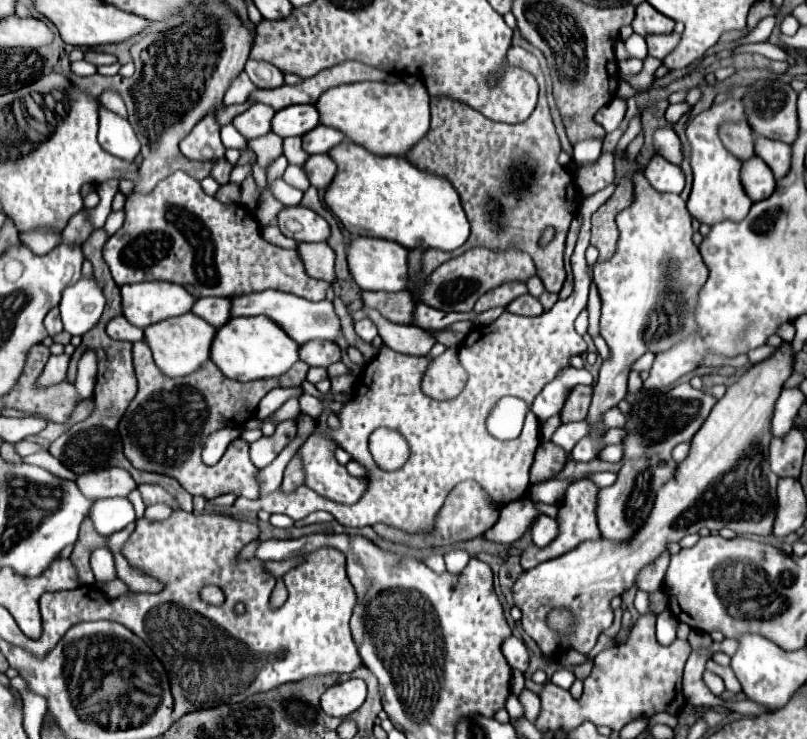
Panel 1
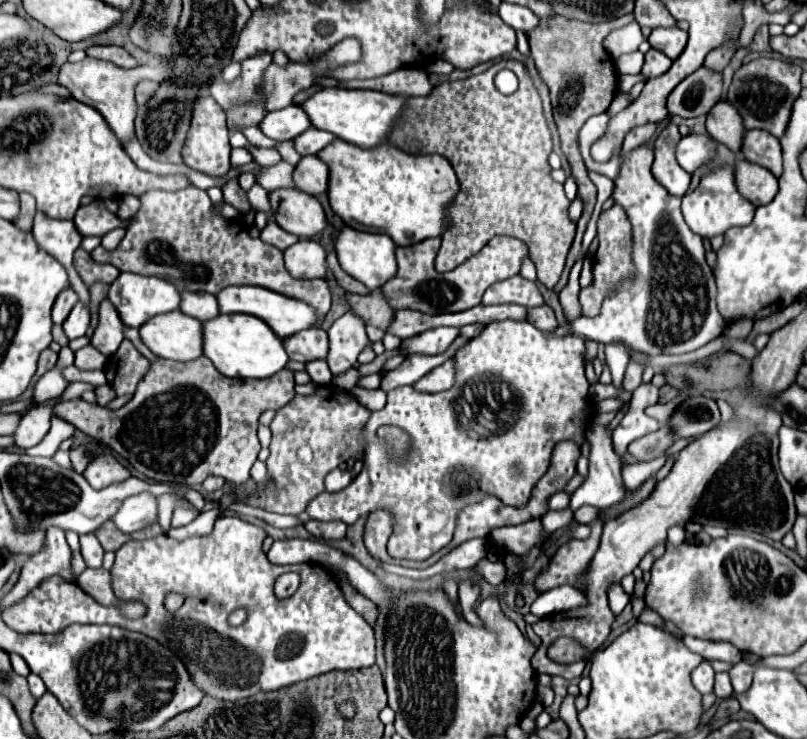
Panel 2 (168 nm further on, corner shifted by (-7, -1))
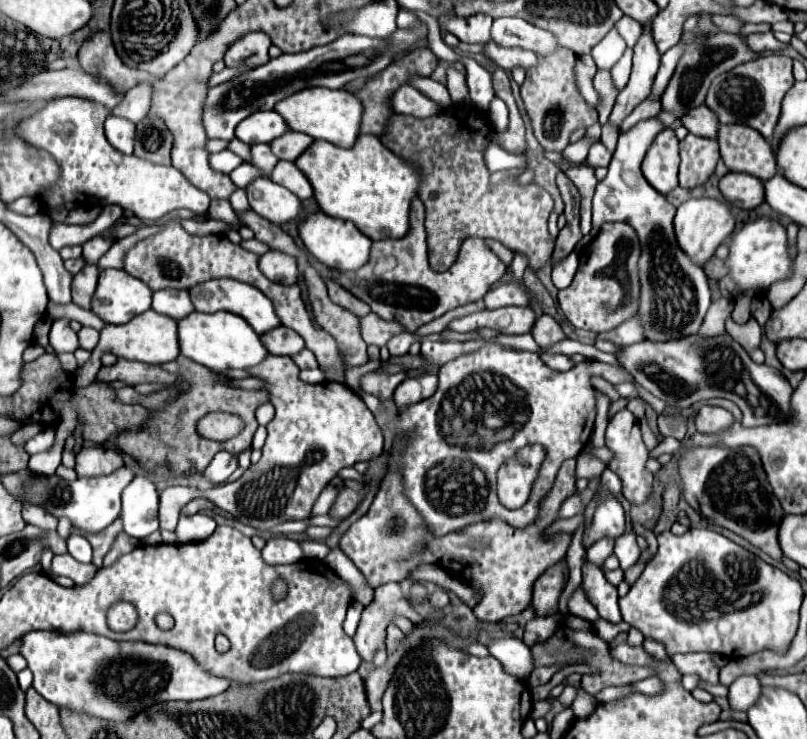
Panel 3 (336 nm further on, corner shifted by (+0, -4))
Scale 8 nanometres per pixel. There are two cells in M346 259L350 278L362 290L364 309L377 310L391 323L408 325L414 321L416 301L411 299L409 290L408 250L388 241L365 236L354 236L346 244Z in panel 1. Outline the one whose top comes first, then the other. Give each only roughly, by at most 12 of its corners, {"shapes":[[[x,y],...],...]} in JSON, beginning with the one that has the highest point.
{"shapes":[[[354,236],[350,278],[362,291],[408,287],[408,250]],[[409,290],[362,291],[364,309],[391,323],[414,321],[416,301]]]}

